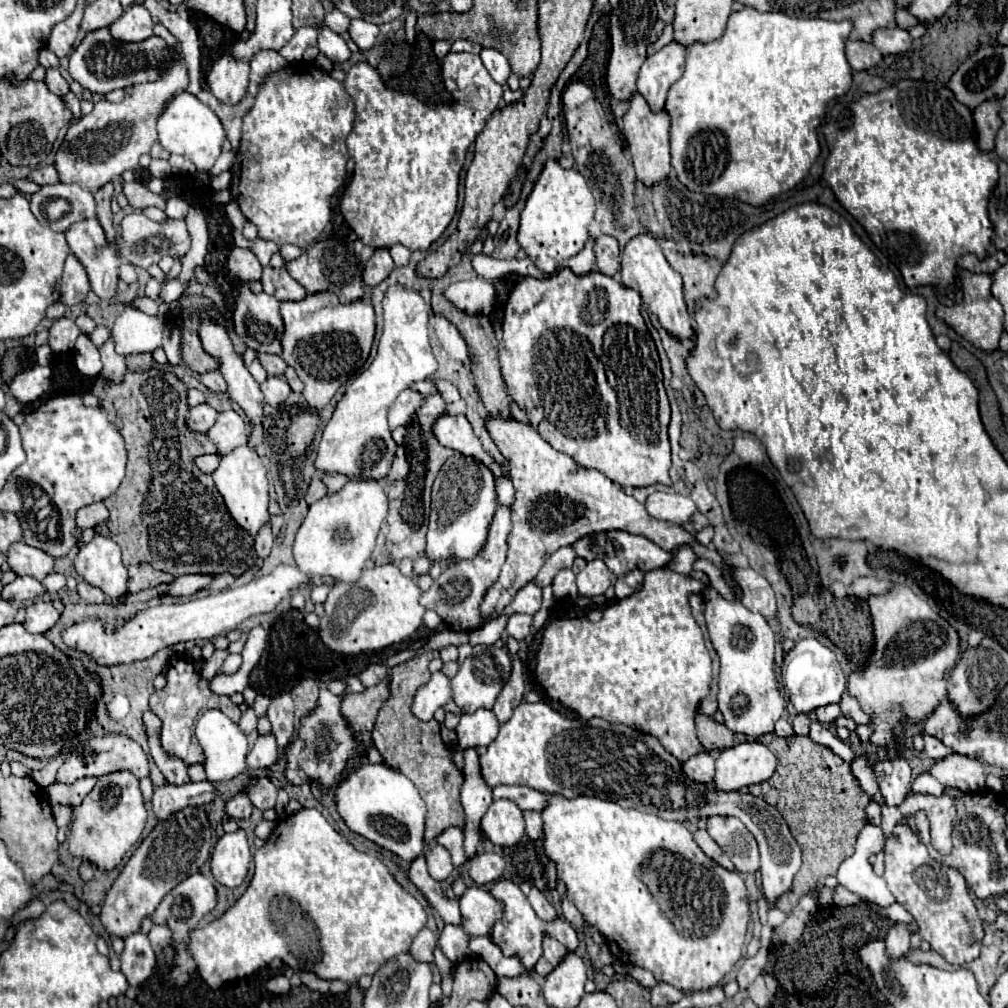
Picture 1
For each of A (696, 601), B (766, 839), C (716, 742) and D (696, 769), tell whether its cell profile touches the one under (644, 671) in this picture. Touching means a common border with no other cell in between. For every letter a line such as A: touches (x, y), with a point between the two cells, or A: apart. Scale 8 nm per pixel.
A: touches (690, 608)
B: touches (636, 729)
C: touches (696, 732)
D: touches (692, 756)

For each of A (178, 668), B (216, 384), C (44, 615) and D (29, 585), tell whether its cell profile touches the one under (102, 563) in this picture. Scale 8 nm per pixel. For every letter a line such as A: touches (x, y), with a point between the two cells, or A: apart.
A: apart
B: apart
C: apart
D: apart

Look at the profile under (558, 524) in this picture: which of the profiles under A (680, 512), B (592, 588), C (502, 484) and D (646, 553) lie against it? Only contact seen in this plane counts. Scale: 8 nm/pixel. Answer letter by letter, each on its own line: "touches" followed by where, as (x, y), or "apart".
A: touches (661, 519)
B: apart
C: touches (514, 490)
D: touches (629, 532)

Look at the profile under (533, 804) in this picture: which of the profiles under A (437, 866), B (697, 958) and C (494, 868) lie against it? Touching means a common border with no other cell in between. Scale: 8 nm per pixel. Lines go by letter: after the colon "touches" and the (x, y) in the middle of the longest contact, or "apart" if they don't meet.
A: apart
B: touches (546, 803)
C: apart

